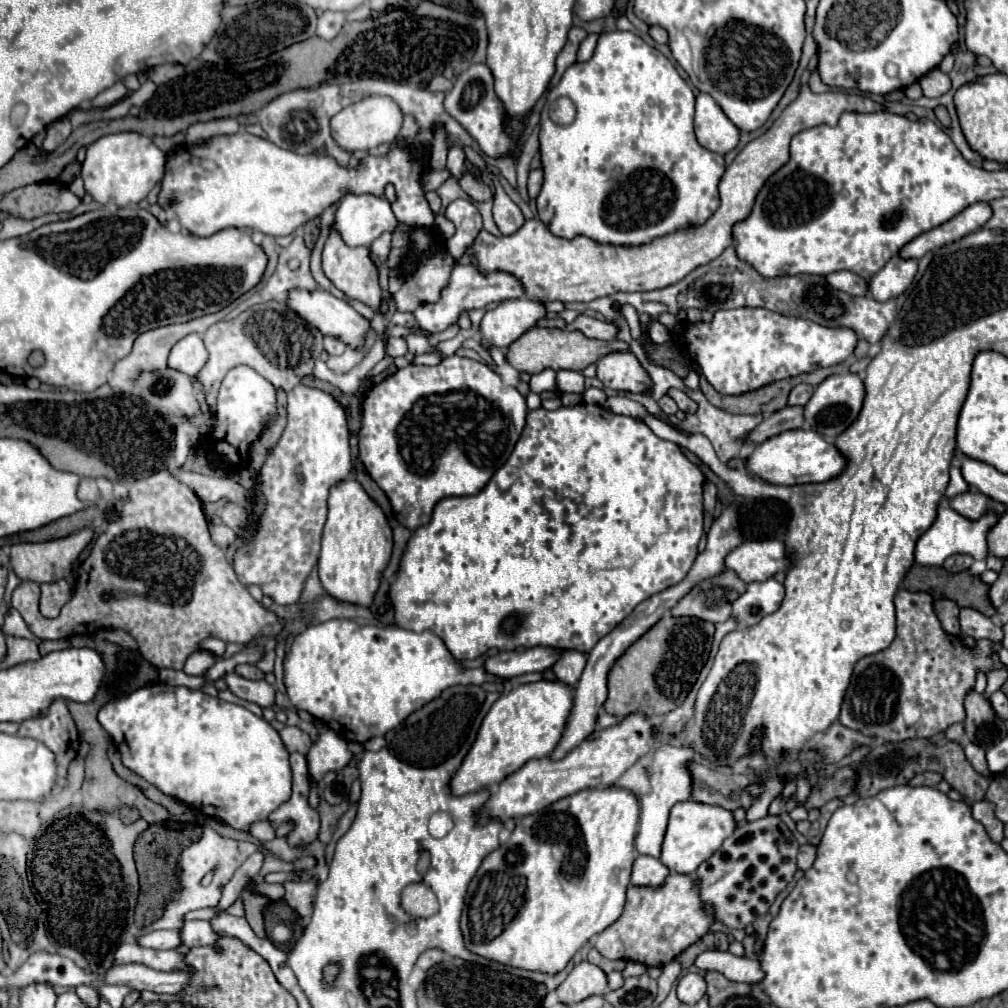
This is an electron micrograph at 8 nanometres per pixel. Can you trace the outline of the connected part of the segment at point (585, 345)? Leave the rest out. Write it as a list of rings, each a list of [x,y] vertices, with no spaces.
[[[532,327],[530,331],[526,331],[520,339],[516,339],[506,353],[506,361],[522,371],[522,373],[530,373],[536,375],[544,369],[574,369],[574,371],[582,371],[584,367],[588,367],[590,363],[596,363],[600,357],[612,353],[612,351],[626,351],[628,345],[614,339],[614,341],[598,341],[598,339],[588,339],[584,335],[580,335],[580,331],[566,331],[566,329],[542,329],[542,327]]]

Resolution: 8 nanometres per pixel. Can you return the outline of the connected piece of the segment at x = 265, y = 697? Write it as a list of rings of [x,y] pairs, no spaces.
[[[226,673],[224,681],[228,689],[244,701],[252,701],[260,707],[270,707],[274,703],[274,687],[268,685],[266,681],[250,681],[236,673]]]

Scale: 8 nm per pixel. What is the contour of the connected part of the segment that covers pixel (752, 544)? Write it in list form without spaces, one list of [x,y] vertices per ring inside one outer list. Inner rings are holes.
[[[746,541],[726,555],[726,569],[732,569],[744,583],[770,579],[786,567],[782,541]]]

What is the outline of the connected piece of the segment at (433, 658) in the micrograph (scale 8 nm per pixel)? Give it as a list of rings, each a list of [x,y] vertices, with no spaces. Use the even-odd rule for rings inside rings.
[[[330,619],[326,623],[310,625],[292,641],[290,653],[284,659],[284,683],[292,705],[326,723],[348,743],[366,743],[372,737],[386,735],[412,711],[418,711],[424,703],[430,703],[436,695],[440,695],[440,691],[452,685],[482,685],[486,681],[506,683],[508,679],[494,677],[482,667],[462,667],[444,647],[442,639],[430,631],[414,633],[400,627],[358,625],[350,619]]]

